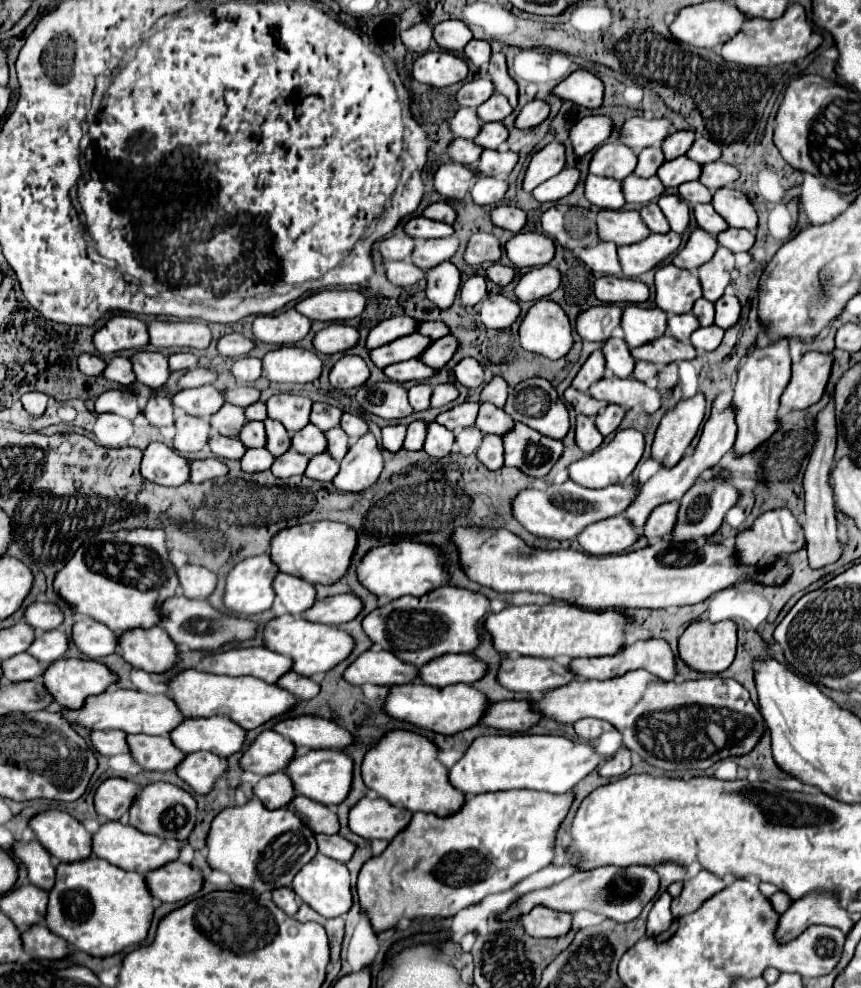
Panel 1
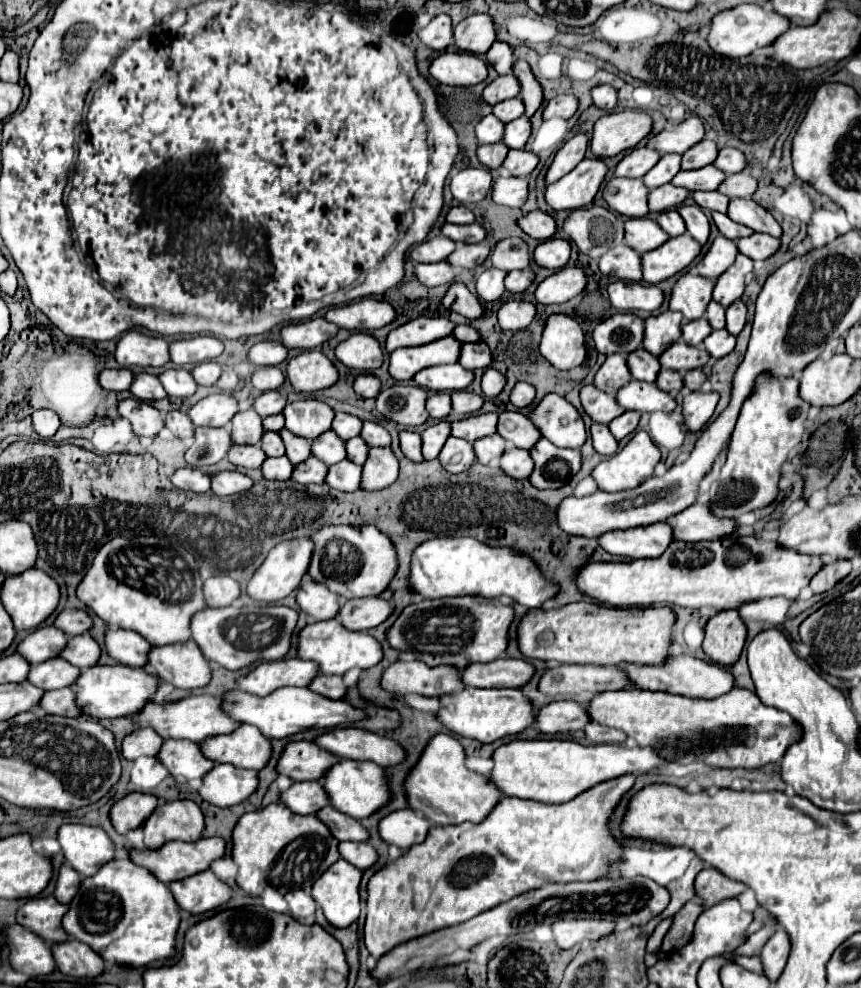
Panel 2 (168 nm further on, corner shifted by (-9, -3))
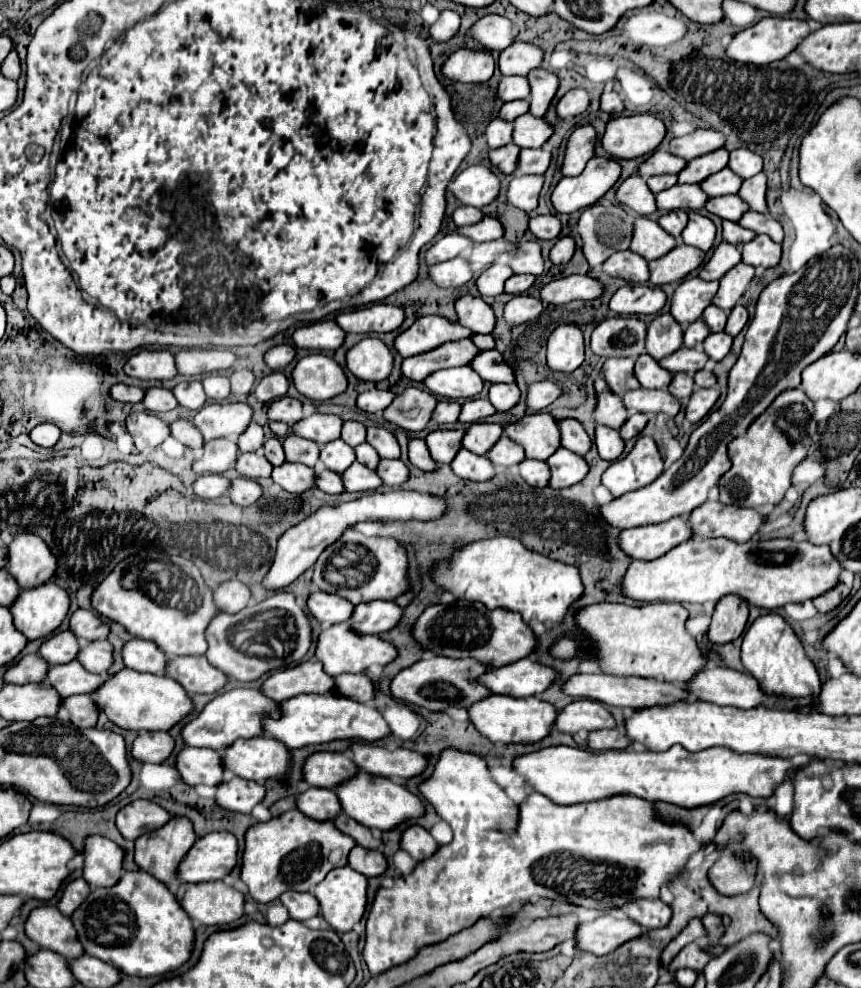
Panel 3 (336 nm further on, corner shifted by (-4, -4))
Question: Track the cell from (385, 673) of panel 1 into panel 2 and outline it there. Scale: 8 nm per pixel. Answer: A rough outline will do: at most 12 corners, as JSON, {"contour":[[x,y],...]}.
{"contour":[[392,663],[380,687],[440,697],[464,689],[458,669]]}

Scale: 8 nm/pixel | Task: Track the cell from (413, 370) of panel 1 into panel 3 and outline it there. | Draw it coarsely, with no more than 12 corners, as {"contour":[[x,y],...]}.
{"contour":[[447,368],[425,380],[443,398],[471,400],[483,390],[471,368]]}

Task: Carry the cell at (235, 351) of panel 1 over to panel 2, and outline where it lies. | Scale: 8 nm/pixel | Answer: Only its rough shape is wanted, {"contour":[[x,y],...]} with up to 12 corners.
{"contour":[[280,341],[248,349],[254,365],[280,365],[288,351]]}

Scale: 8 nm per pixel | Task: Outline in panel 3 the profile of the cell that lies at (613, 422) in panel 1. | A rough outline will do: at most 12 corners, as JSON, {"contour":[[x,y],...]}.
{"contour":[[633,414],[619,428],[623,440],[631,440],[647,426],[647,414]]}

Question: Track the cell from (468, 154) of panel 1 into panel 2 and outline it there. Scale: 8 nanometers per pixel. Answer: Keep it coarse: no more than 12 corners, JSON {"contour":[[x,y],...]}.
{"contour":[[504,143],[480,145],[478,161],[496,169],[506,157]]}

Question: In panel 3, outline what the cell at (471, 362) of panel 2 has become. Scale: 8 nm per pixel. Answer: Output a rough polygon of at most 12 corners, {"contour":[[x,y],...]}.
{"contour":[[485,350],[471,368],[491,384],[515,382],[501,352]]}

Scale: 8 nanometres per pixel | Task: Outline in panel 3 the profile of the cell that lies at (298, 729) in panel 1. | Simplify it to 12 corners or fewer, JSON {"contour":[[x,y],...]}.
{"contour":[[357,742],[363,772],[403,782],[423,774],[427,758],[405,748]]}

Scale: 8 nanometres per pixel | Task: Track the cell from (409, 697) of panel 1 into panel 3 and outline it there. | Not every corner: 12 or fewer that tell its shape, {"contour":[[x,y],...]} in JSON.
{"contour":[[493,694],[469,716],[493,744],[551,734],[557,710],[533,698]]}

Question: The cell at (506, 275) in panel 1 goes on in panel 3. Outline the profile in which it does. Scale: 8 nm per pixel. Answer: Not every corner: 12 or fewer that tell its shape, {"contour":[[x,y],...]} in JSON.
{"contour":[[515,274],[505,282],[505,292],[523,294],[535,282],[533,274]]}

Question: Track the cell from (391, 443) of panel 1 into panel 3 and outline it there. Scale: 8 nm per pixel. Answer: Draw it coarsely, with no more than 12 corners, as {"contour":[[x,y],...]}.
{"contour":[[409,440],[409,460],[423,472],[435,472],[425,440]]}

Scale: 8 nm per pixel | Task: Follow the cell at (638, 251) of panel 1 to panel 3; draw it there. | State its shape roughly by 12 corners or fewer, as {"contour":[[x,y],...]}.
{"contour":[[679,242],[649,262],[649,282],[677,282],[699,268],[705,252]]}

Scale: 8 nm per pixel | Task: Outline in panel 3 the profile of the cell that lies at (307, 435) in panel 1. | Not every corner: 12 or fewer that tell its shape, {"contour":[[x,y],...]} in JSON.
{"contour":[[333,440],[321,448],[323,468],[343,474],[357,460],[349,444]]}

